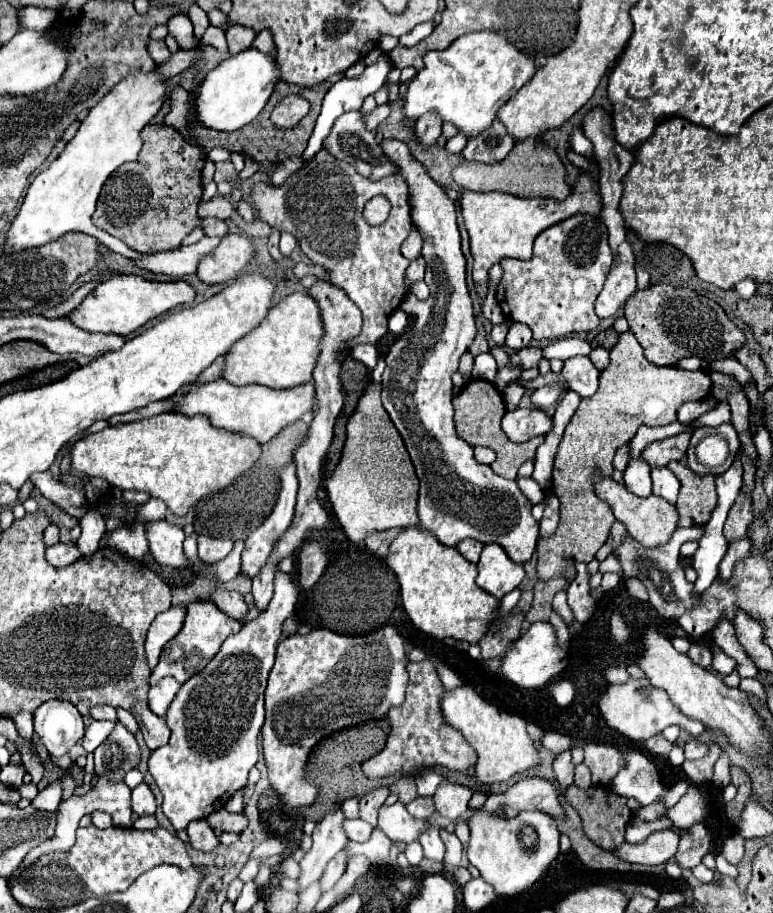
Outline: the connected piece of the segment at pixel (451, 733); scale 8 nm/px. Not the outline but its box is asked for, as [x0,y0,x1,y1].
[363,660,475,780]

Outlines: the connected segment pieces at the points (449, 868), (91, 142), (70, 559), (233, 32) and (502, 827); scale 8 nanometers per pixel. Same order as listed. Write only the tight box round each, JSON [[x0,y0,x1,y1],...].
[[441,830,463,874],[3,68,169,259],[45,542,81,566],[227,26,255,54],[469,808,559,896]]

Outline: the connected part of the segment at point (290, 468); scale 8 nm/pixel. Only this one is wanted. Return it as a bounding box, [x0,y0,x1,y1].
[241,458,297,578]

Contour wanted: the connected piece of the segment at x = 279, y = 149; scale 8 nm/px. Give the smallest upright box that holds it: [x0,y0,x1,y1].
[191,74,343,164]

